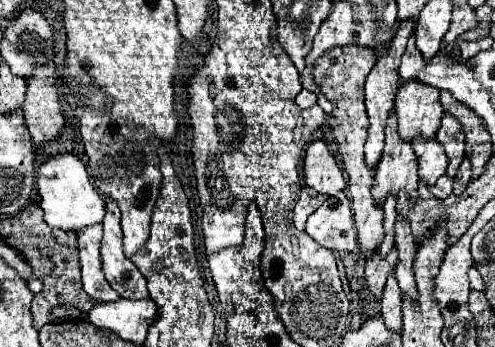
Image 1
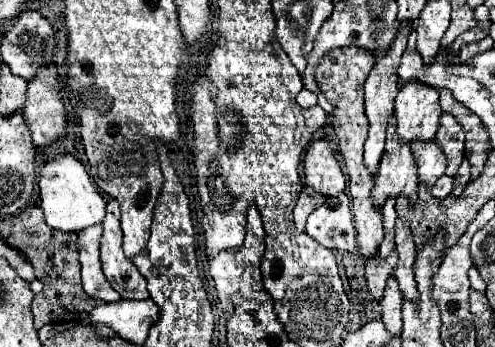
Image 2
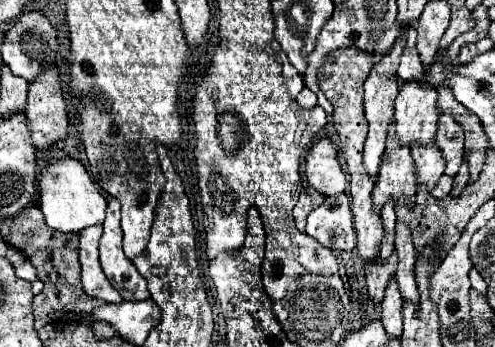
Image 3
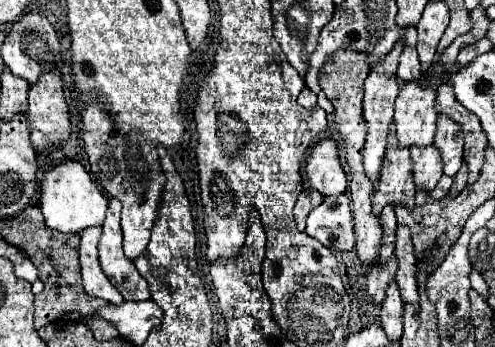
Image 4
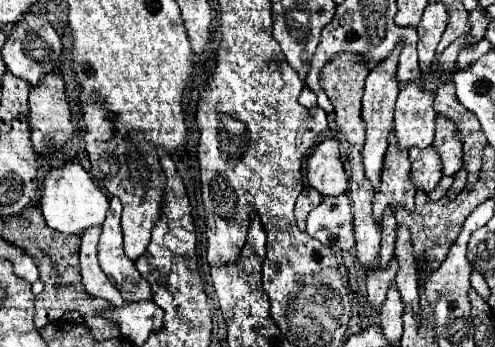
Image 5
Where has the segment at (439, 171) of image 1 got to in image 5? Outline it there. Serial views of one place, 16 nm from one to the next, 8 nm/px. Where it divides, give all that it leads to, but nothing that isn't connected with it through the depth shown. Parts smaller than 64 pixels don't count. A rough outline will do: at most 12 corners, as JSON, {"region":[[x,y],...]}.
{"region":[[432,146],[412,148],[410,180],[432,192],[442,178],[442,162]]}

